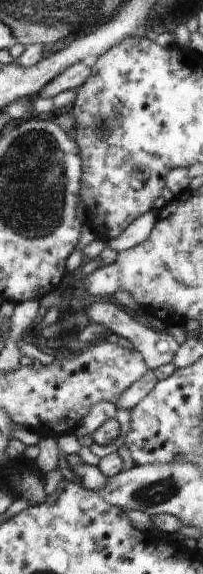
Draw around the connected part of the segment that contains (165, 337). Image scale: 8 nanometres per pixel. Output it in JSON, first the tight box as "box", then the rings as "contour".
{"box":[84,301,180,370],"contour":[[[96,301],[84,310],[90,322],[104,325],[108,331],[128,338],[135,349],[145,356],[150,369],[155,370],[160,365],[172,362],[180,347],[164,328],[147,328],[114,303]]]}

